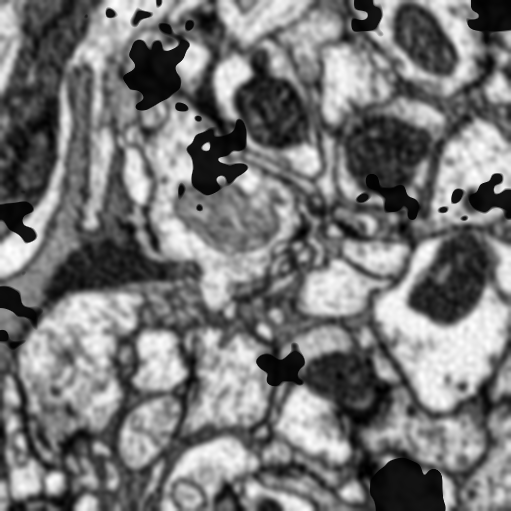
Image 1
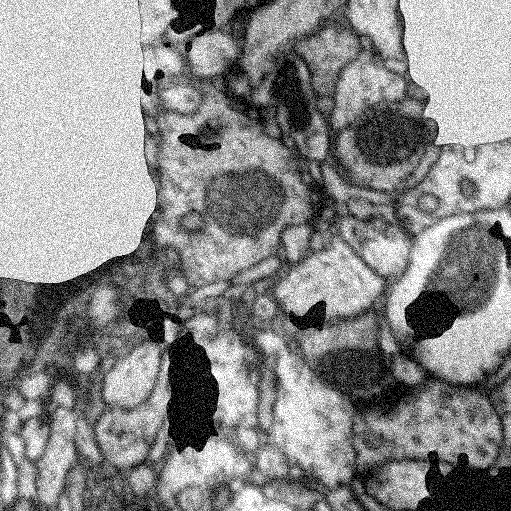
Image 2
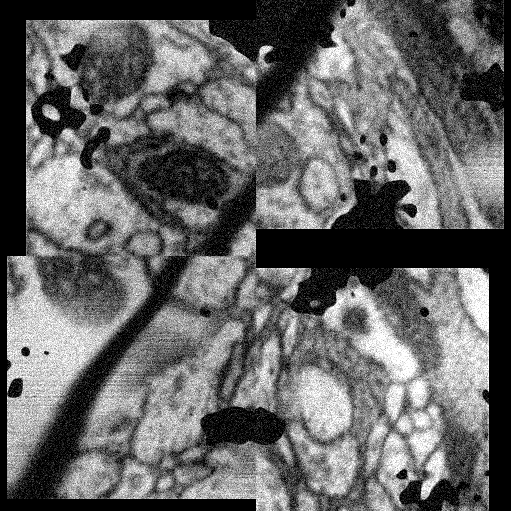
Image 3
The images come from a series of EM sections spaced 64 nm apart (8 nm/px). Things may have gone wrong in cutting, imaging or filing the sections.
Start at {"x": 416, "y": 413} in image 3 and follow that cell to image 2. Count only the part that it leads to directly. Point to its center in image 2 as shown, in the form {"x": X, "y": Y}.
{"x": 34, "y": 408}

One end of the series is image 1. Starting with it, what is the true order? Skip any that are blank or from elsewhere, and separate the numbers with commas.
1, 2, 3

